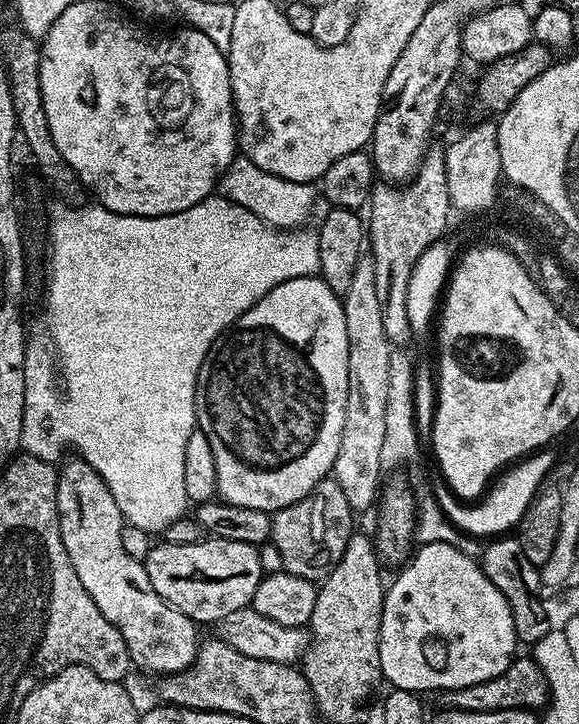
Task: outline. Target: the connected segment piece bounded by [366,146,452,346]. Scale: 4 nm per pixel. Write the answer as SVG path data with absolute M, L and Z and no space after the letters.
M429 147L420 164L420 171L403 186L393 186L388 182L377 183L372 189L368 216L366 212L366 232L370 237L374 282L378 282L378 302L382 302L382 327L386 330L386 338L394 346L404 346L414 336L407 318L406 298L415 263L423 251L450 228L448 212L452 208L452 200L448 197L444 148L436 147Z

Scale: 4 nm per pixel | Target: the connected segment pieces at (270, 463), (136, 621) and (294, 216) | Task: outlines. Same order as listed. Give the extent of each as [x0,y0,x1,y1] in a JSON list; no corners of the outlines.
[[196,275,348,514],[56,459,196,678],[218,154,318,230]]

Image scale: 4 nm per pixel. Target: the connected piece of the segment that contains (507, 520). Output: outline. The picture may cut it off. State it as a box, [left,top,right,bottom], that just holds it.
[430,448,556,538]

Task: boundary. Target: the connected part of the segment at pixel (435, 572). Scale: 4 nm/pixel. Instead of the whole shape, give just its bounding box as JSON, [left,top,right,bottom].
[378,542,518,694]

